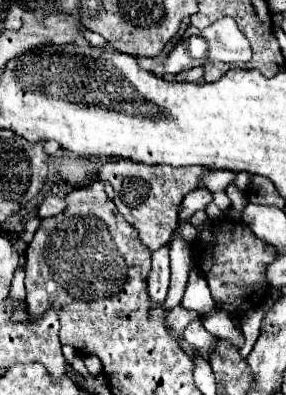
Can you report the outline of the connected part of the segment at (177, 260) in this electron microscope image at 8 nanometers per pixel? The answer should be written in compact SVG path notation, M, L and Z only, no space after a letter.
M176 238L170 246L170 288L168 288L168 296L164 300L164 308L176 308L182 302L184 296L184 288L188 282L188 274L194 268L194 260L192 260L192 250L190 246Z

